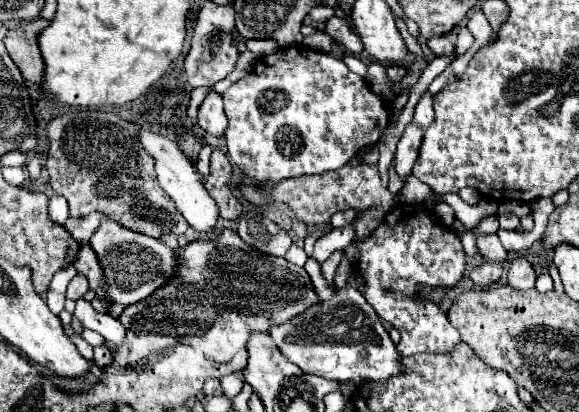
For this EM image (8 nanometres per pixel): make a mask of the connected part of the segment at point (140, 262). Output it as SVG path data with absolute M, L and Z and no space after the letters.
M115 220L103 222L97 232L89 240L91 248L97 252L99 262L107 276L107 298L109 302L119 302L123 306L135 304L143 298L147 298L153 290L157 290L169 276L173 276L175 268L175 254L171 248L161 244L157 238L133 232L129 228L123 228Z

